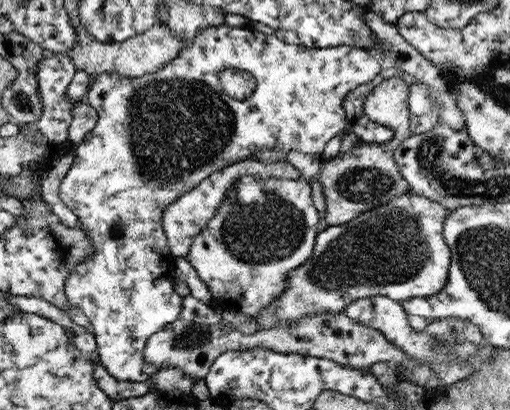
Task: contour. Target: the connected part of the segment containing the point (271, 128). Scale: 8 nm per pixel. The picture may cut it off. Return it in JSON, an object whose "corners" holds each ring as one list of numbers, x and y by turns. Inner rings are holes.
{"corners":[[227,24,215,25,207,27,207,29,199,32,195,39,187,45,183,44,183,48,178,51,178,55,167,63,163,68,156,73,145,74,139,78,123,78,119,74,101,74,95,76,96,80,87,90,87,104,97,112,99,116,97,125,94,130,87,133,85,140,77,145,75,158,72,162,72,167,68,170,65,178,61,181,59,187,59,196,65,202,65,205,78,216,81,230,89,236,89,244,93,246,92,254,84,258,83,264,81,261,77,263,75,271,66,280,66,294,69,298,69,304,73,307,81,309,81,312,87,316,91,324,91,331,95,334,97,341,97,350,95,357,103,365,103,368,109,371,111,376,120,381,147,381,151,375,157,373,155,364,147,364,147,360,143,353,146,352,147,341,155,333,166,328,173,321,177,321,179,314,183,310,183,298,177,292,177,269,174,256,170,251,169,242,167,242,166,230,163,229,163,210,167,204,171,204,175,198,183,196,199,185,210,174,223,170,225,166,231,166,235,162,247,160,247,158,255,157,255,152,259,150,295,150,301,154,315,154,320,156,325,150,326,145,333,143,335,138,343,133,345,126,345,110,343,109,343,100,351,90,355,90,359,85,366,84,374,80,379,72,383,69,382,60,376,57,372,52,359,47,337,45,333,47,322,47,309,49,302,45,287,44,282,42,278,34,266,36,264,33,257,30,247,29,243,27,232,27],[228,68,236,68,250,72,255,77,257,86,254,94,246,101,231,98,230,95,223,90,219,73]]}

